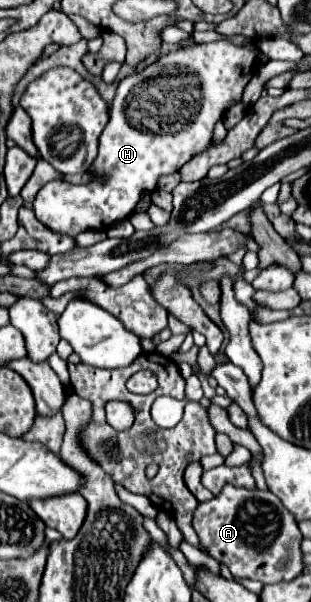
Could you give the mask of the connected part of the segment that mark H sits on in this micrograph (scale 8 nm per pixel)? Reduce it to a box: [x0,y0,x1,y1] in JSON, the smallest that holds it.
[34,42,256,236]

